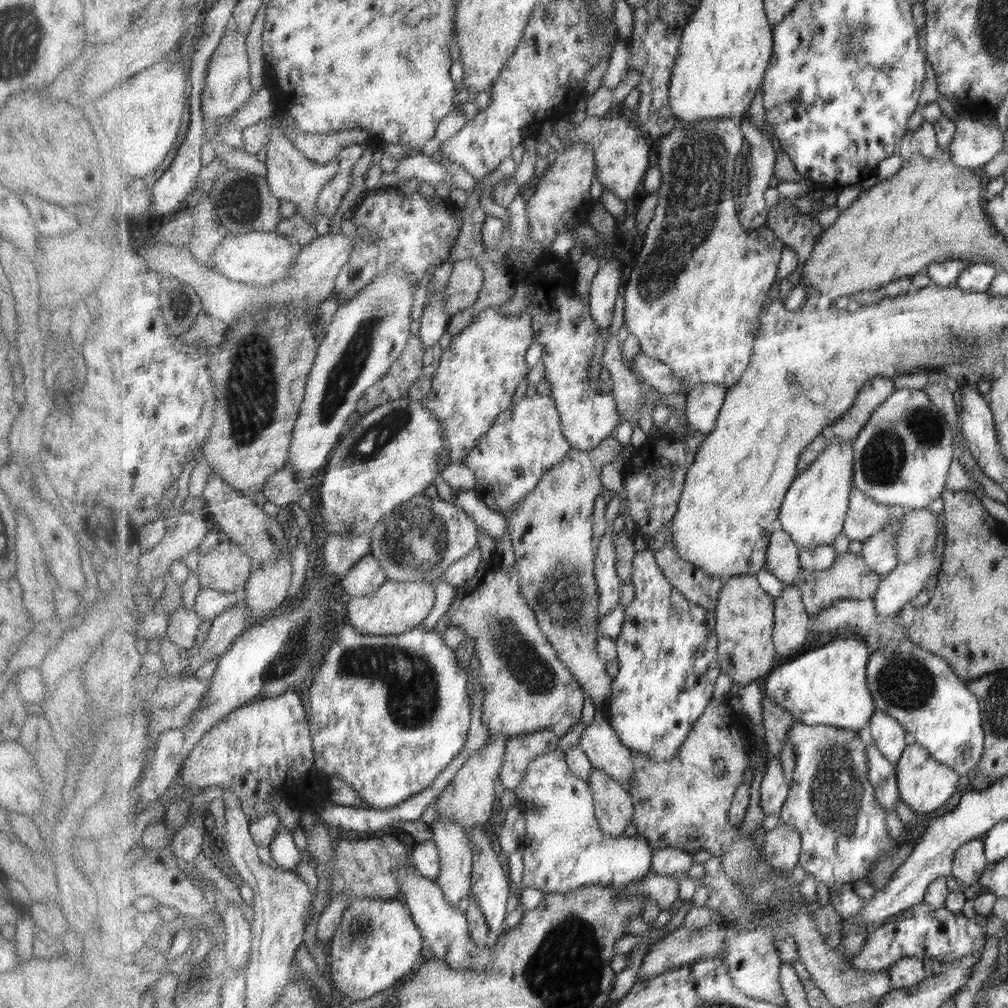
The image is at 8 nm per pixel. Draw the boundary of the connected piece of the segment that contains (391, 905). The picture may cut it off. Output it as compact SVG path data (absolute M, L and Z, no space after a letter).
M354 898L327 947L332 984L353 1002L374 997L413 972L427 954L422 930L399 899Z

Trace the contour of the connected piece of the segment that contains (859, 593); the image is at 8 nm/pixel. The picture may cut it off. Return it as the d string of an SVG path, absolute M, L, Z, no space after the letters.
M846 551L843 555L839 555L836 563L829 570L809 572L803 568L797 587L802 591L802 599L807 612L811 615L811 624L813 624L814 618L819 612L824 608L833 606L837 601L874 598L878 593L882 579L880 574L875 574L871 570L861 554L857 555Z

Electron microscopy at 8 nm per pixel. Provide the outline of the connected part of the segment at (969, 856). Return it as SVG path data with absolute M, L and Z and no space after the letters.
M971 840L956 851L952 876L965 886L977 886L988 863L986 843Z

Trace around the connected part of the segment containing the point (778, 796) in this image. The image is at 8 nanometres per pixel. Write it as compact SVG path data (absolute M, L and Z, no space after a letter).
M769 756L760 786L760 807L764 815L780 815L789 793L789 784L781 770L779 757Z

